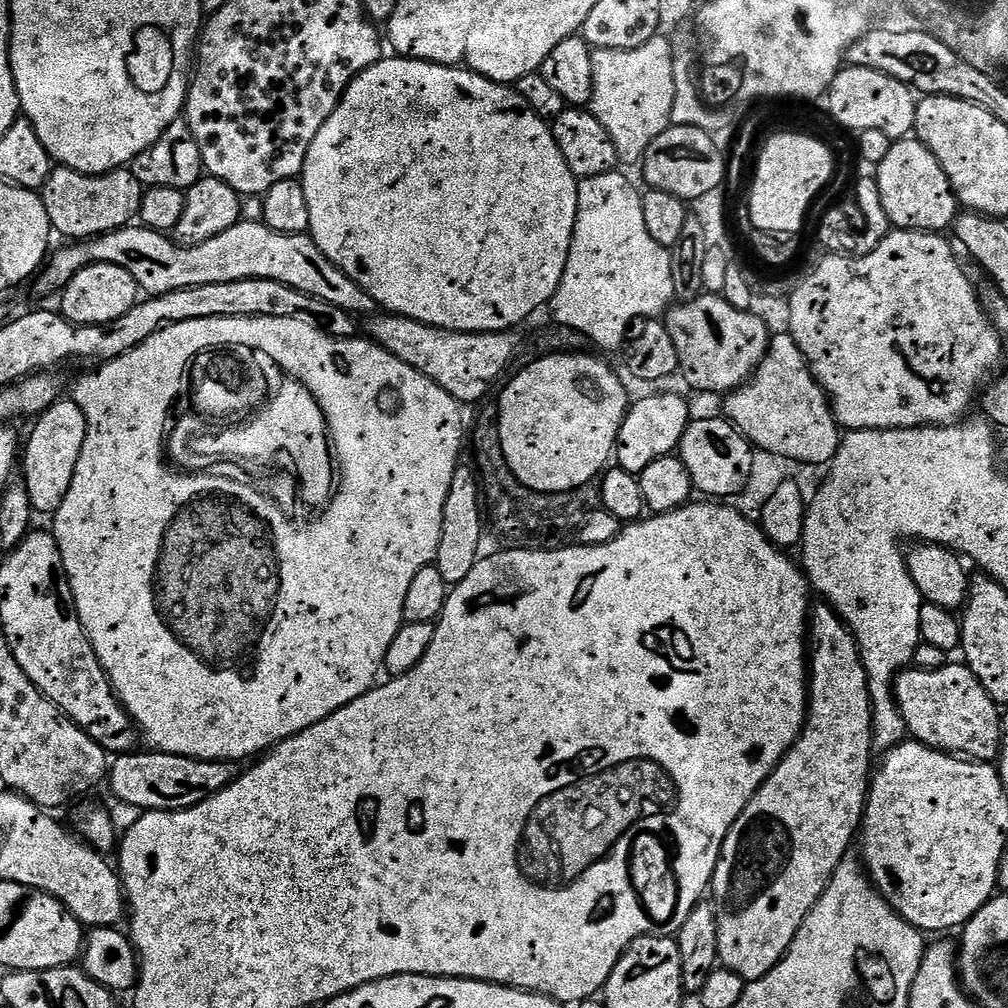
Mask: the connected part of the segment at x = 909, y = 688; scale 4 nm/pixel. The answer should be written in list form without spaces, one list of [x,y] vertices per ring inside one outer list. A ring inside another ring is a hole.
[[[949,662],[929,672],[918,667],[905,670],[894,681],[894,695],[907,735],[915,743],[977,762],[992,762],[999,757],[1001,709],[967,664]]]

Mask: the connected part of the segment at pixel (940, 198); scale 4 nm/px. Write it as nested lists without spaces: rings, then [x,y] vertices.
[[[905,138],[893,143],[890,154],[882,158],[880,164],[875,165],[874,178],[878,182],[878,194],[882,194],[882,206],[888,215],[888,223],[893,229],[909,232],[943,233],[943,228],[951,229],[958,215],[958,201],[952,193],[950,182],[934,154],[915,138]]]

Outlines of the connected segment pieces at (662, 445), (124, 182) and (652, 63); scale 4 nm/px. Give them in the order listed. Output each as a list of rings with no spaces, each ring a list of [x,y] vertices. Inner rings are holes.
[[[656,392],[653,396],[644,396],[628,409],[626,418],[620,427],[616,439],[614,460],[627,472],[639,473],[663,456],[671,456],[679,449],[682,434],[688,429],[690,415],[688,404],[676,392]]]
[[[56,166],[43,186],[42,195],[53,233],[60,235],[61,232],[69,236],[69,241],[83,242],[129,227],[139,217],[145,191],[128,166],[115,168],[101,176],[84,176],[81,172]]]
[[[658,34],[634,50],[598,48],[593,51],[592,65],[594,94],[590,111],[602,126],[606,126],[606,134],[610,134],[610,142],[614,142],[617,161],[621,165],[639,165],[650,142],[672,124],[674,62],[671,39]]]

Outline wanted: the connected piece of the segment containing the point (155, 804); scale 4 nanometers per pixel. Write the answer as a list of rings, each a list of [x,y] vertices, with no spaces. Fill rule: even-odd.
[[[133,751],[120,754],[110,764],[112,792],[124,804],[144,812],[180,812],[194,806],[232,783],[238,775],[235,763],[226,760],[199,760],[169,752]]]

